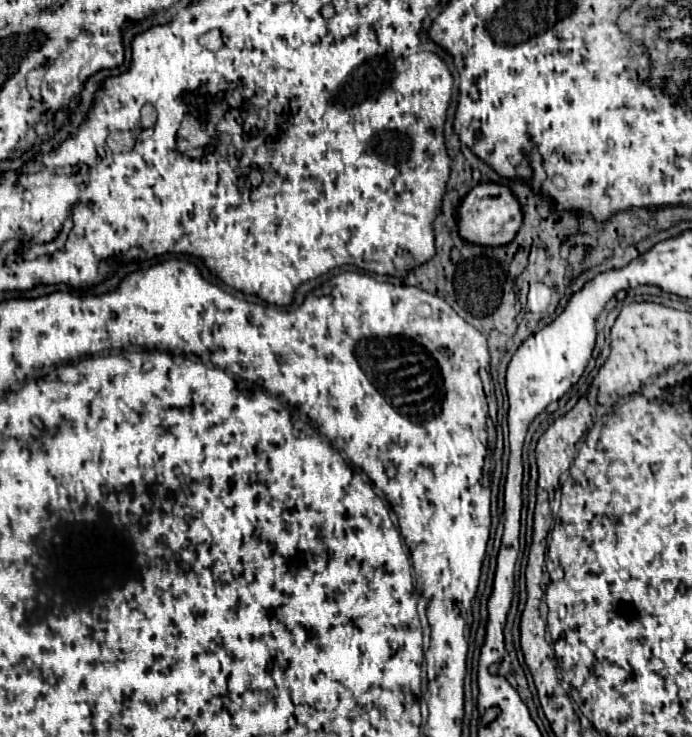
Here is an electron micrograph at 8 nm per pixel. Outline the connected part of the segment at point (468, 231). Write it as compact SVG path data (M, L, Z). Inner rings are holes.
M479 184L475 186L459 204L459 234L461 238L481 244L481 246L503 246L509 244L523 220L523 210L519 206L519 200L511 190L503 184Z

